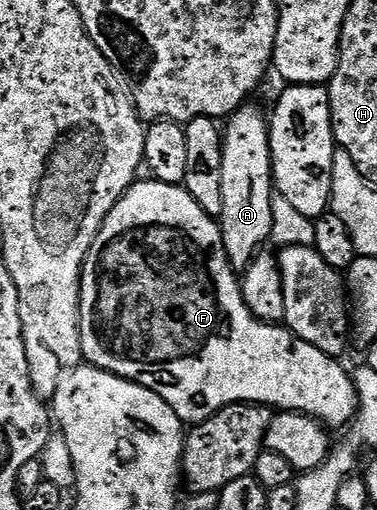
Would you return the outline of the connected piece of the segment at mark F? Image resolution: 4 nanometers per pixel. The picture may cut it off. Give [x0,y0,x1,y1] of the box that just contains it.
[80,178,359,430]

